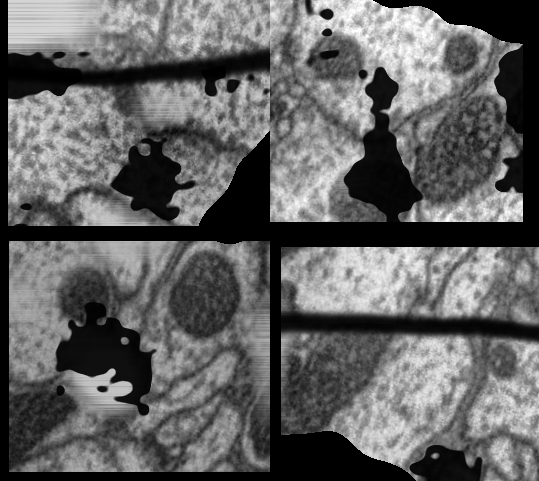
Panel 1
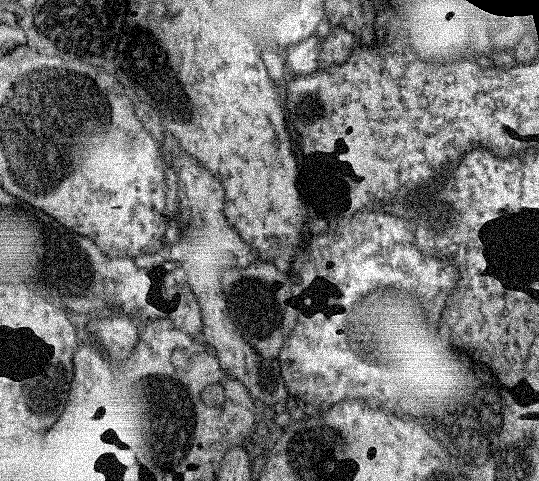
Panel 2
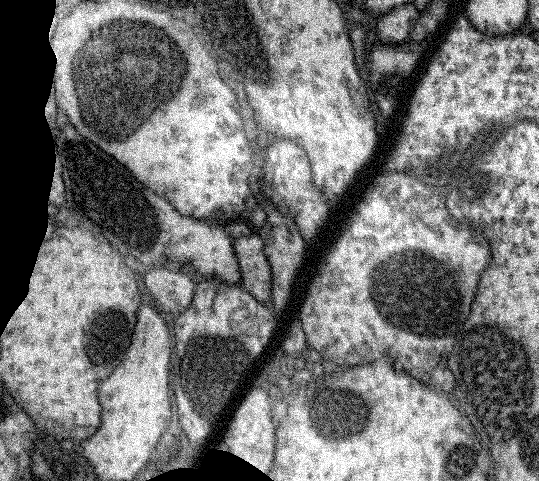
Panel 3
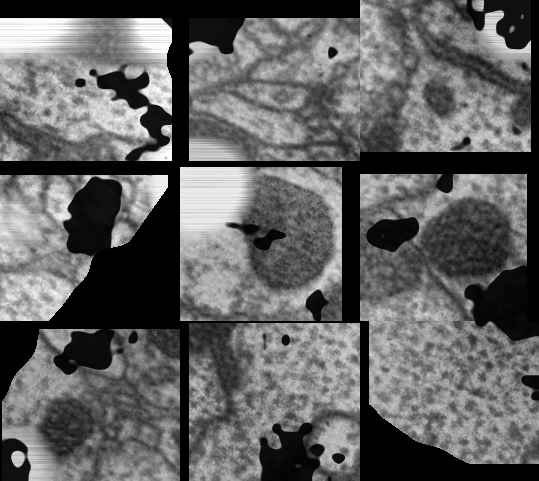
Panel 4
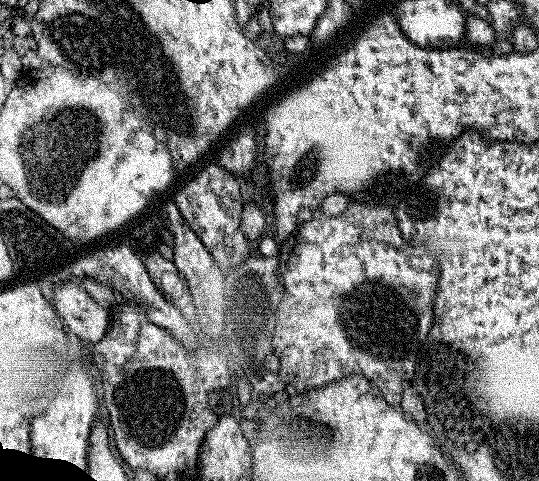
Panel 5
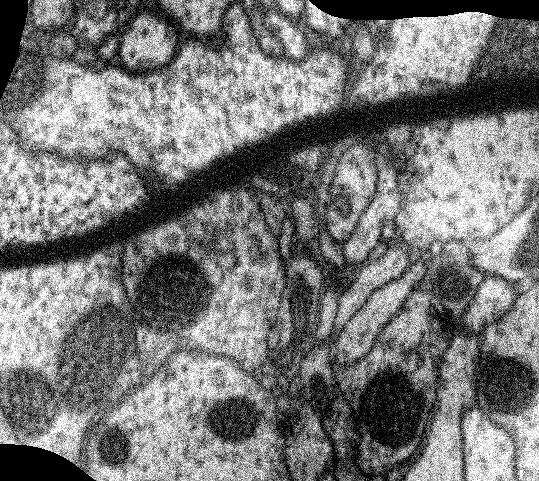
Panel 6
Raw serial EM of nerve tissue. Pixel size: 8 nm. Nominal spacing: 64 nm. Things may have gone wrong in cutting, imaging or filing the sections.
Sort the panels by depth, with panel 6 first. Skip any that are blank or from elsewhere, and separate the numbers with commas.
6, 1, 5, 4, 3, 2

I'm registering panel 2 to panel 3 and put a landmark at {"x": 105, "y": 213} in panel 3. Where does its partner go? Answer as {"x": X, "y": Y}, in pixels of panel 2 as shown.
{"x": 36, "y": 264}

